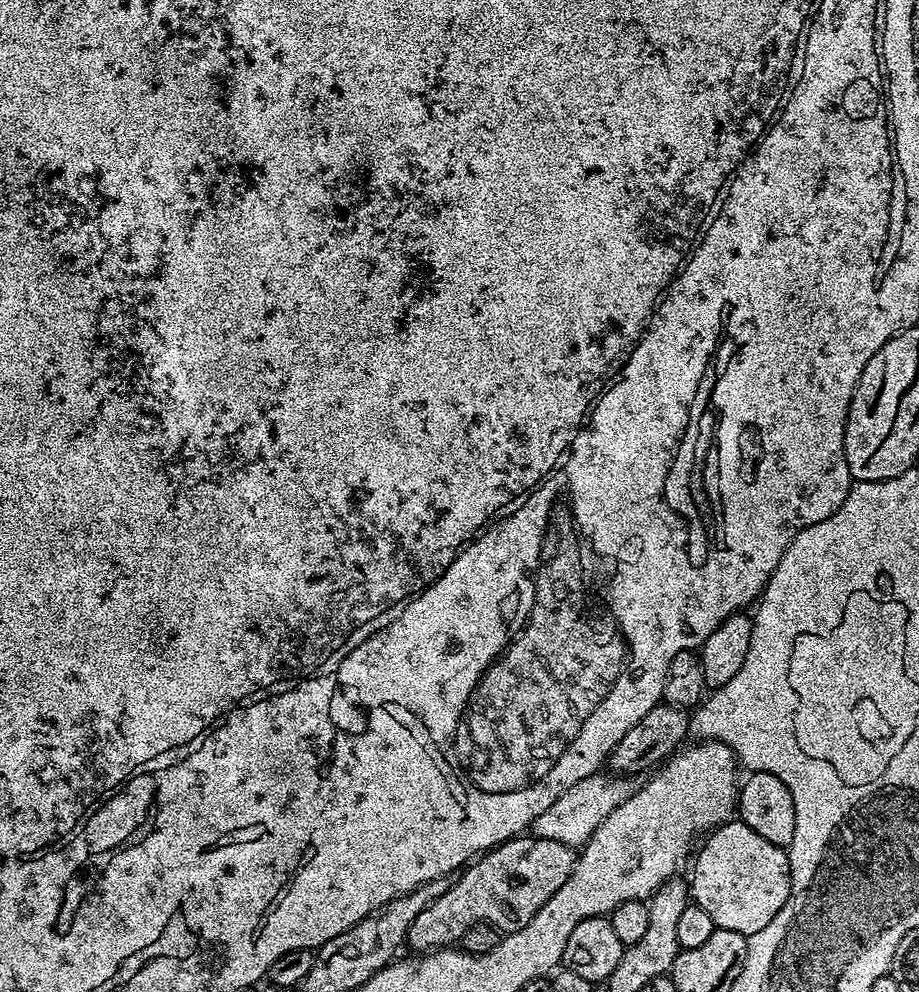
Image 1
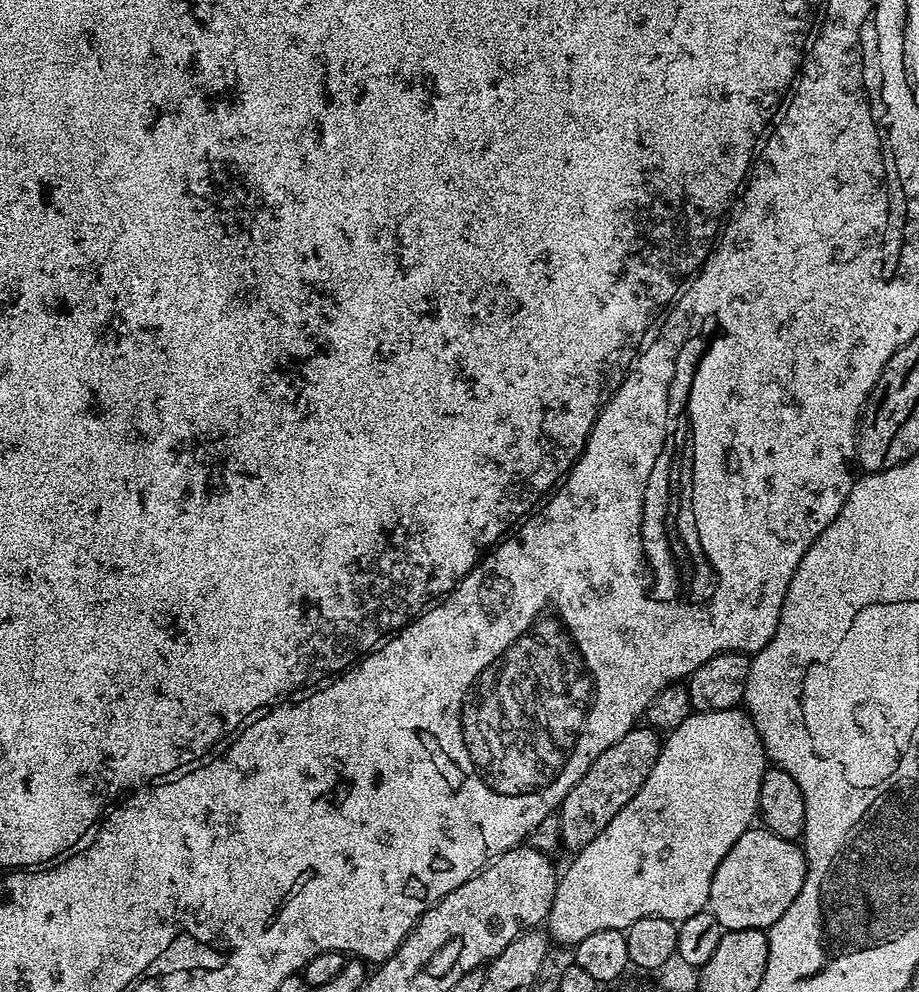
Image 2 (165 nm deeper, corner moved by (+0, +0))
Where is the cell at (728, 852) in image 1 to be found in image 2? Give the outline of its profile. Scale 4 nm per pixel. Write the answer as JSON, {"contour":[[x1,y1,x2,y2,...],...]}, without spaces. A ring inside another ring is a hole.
{"contour":[[753,826,730,846,730,854,718,862,718,870,714,870,714,878,710,882,710,898,708,899,708,908,718,918,718,922,725,930,733,932,734,930,750,930,751,928,771,928,782,914,798,898,798,890,802,890,802,882,806,878,808,861,804,858,803,847,799,843,778,838,778,834,771,832,769,828,763,826]]}

